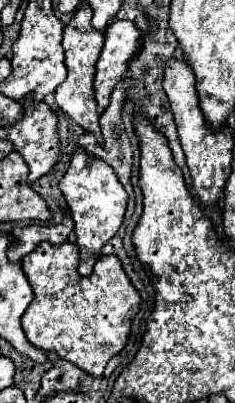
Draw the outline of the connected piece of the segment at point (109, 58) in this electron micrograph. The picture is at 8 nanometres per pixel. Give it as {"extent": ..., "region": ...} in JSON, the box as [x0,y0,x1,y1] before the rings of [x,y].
{"extent":[95,20,141,108],"region":[[[113,20],[105,28],[105,44],[95,74],[95,100],[99,108],[107,108],[113,88],[127,76],[131,58],[139,52],[139,46],[141,30],[133,22]]]}

